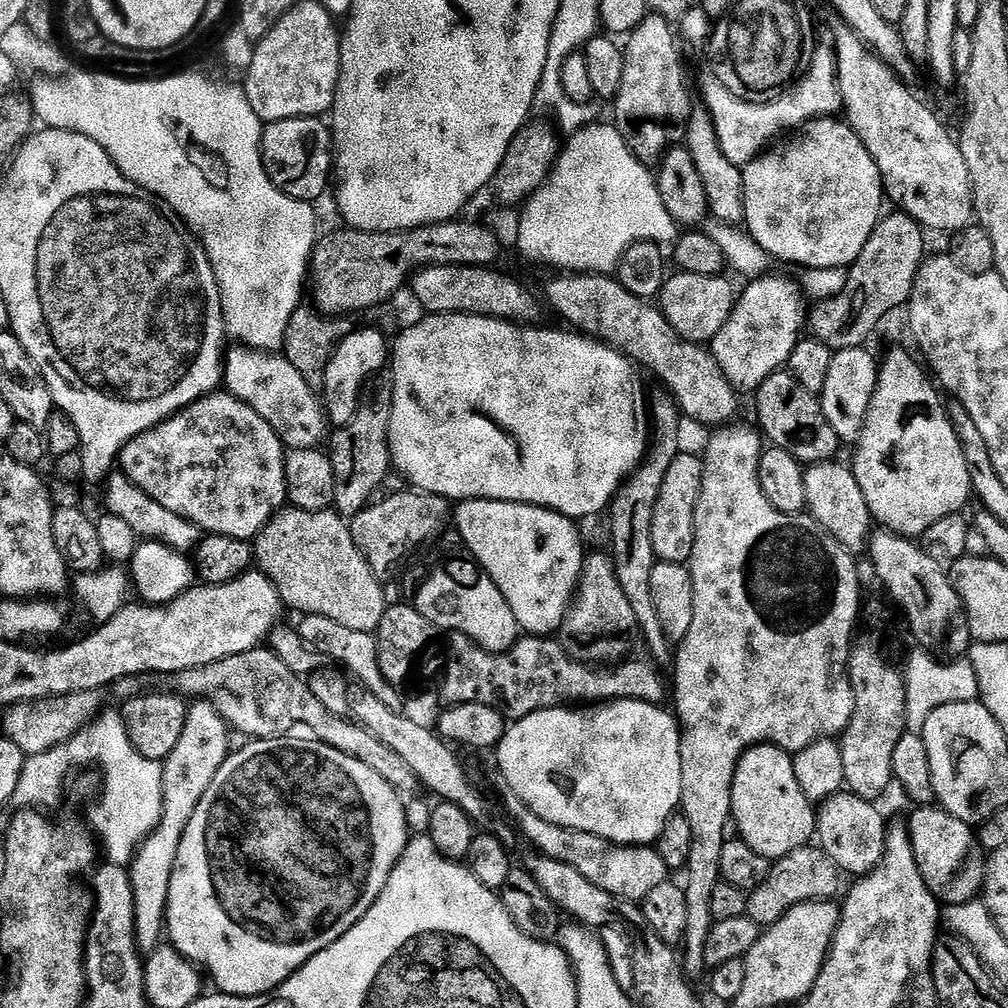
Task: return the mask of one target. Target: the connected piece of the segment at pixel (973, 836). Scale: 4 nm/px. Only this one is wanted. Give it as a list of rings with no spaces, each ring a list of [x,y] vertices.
[[[920,806],[915,811],[910,819],[914,858],[928,889],[944,906],[977,899],[984,886],[986,863],[977,833],[966,822],[954,818],[939,806]]]

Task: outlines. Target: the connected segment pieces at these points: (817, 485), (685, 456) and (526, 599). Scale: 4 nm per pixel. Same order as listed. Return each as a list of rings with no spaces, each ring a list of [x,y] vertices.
[[[840,463],[815,464],[805,471],[804,481],[808,503],[806,512],[847,552],[859,554],[859,552],[863,553],[870,543],[870,537],[874,532],[874,521],[866,506],[866,497],[862,495],[862,486],[858,486],[851,467],[847,463]]]
[[[688,450],[681,451],[680,456],[674,458],[670,470],[666,470],[666,479],[662,482],[662,490],[658,494],[658,506],[654,506],[654,526],[650,526],[650,539],[654,541],[654,554],[657,561],[682,565],[687,565],[691,561],[694,550],[694,514],[702,490],[703,477],[703,459],[699,455],[691,456]]]
[[[461,500],[454,508],[454,528],[460,531],[471,559],[490,574],[494,586],[502,590],[502,598],[514,610],[521,633],[548,638],[559,633],[560,624],[576,595],[586,555],[586,544],[581,529],[569,516],[553,512],[551,508],[539,508],[533,504],[519,504],[505,500]]]

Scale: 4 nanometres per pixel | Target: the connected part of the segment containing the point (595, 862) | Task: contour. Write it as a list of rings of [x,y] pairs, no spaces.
[[[505,791],[504,804],[510,815],[516,819],[518,827],[524,831],[524,836],[541,852],[541,857],[554,862],[566,862],[566,866],[574,866],[582,878],[594,882],[606,894],[616,896],[619,900],[642,902],[654,886],[662,886],[670,876],[670,869],[666,862],[656,853],[652,846],[629,846],[626,844],[612,844],[597,836],[591,836],[578,830],[570,830],[562,826],[554,826],[531,812],[514,793]]]

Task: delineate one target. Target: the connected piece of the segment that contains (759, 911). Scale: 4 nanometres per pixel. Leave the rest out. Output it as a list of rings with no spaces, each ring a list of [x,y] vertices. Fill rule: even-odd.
[[[818,846],[799,848],[775,861],[762,886],[758,890],[748,893],[748,917],[759,926],[766,929],[782,914],[794,910],[794,906],[805,904],[811,900],[832,900],[835,892],[840,888],[842,873],[836,863]]]

